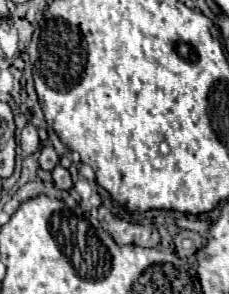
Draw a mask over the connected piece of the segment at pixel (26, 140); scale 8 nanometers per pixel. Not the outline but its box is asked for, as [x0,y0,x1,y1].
[20,124,40,154]

